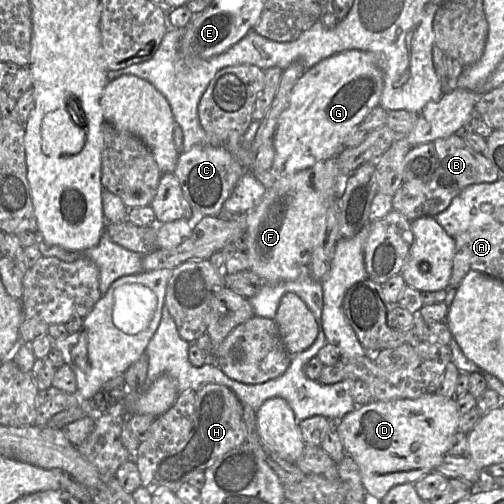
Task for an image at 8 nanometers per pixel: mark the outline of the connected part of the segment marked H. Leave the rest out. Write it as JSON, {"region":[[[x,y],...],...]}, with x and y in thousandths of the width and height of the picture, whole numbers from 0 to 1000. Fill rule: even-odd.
{"region":[[[407,762],[355,782],[347,802],[323,823],[310,827],[294,871],[276,883],[268,919],[280,946],[280,966],[300,982],[325,974],[347,976],[379,946],[421,925],[438,905],[488,875],[488,847],[482,835],[482,804],[466,780],[448,766]]]}

